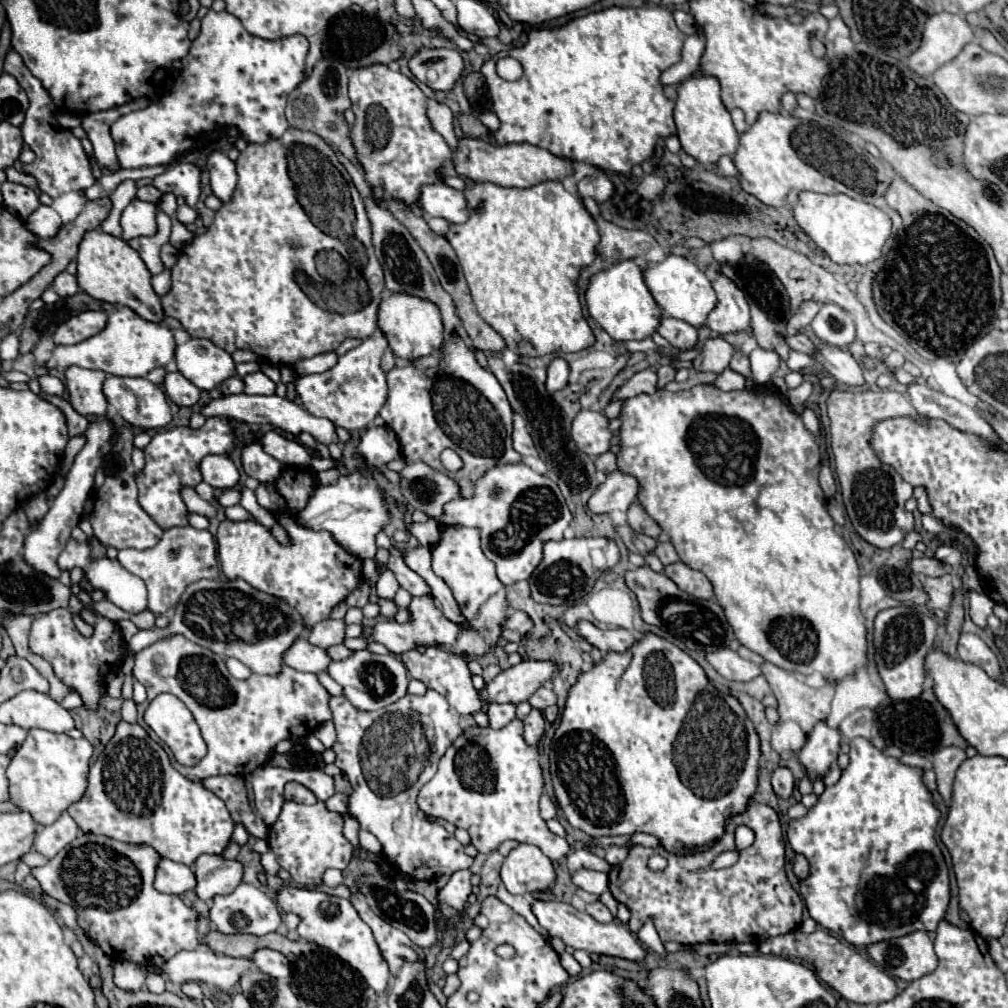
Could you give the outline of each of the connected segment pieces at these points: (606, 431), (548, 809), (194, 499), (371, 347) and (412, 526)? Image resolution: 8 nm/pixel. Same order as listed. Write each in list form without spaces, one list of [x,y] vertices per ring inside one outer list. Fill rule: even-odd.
[[[580,410],[572,422],[572,440],[582,452],[590,456],[600,456],[608,452],[612,440],[608,418],[600,412]]]
[[[542,794],[542,798],[540,798],[540,812],[542,812],[542,818],[544,820],[550,820],[550,818],[556,818],[556,806],[554,806],[554,802],[548,798],[548,794]]]
[[[184,488],[182,490],[182,496],[184,496],[184,502],[186,502],[186,506],[188,506],[188,510],[192,514],[200,514],[200,516],[206,516],[206,518],[214,518],[216,516],[216,508],[210,502],[202,500],[196,494],[194,488]]]
[[[366,338],[360,346],[348,350],[344,356],[338,358],[338,364],[320,374],[300,376],[296,380],[296,390],[302,398],[304,408],[314,416],[324,416],[332,420],[336,426],[342,426],[350,432],[362,432],[368,424],[376,418],[378,410],[386,402],[388,388],[386,388],[386,374],[380,368],[380,360],[384,350],[388,348],[386,338]]]
[[[426,520],[420,524],[410,522],[406,524],[406,530],[420,542],[420,546],[426,546],[426,548],[432,548],[440,540],[440,524],[436,520]]]

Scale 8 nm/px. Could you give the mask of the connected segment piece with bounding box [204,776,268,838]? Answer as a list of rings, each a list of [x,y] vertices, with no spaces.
[[[210,776],[204,780],[204,786],[212,790],[228,808],[234,822],[244,824],[244,828],[254,838],[266,838],[266,824],[252,812],[248,802],[248,790],[242,776]]]

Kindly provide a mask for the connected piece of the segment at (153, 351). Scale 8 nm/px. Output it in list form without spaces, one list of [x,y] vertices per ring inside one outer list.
[[[124,306],[116,312],[112,312],[112,318],[108,318],[106,328],[92,338],[78,342],[74,346],[56,346],[52,350],[52,358],[46,362],[48,368],[90,368],[90,370],[102,370],[106,374],[114,376],[146,376],[154,368],[166,366],[174,358],[174,334],[168,326],[158,322],[148,322],[140,318],[132,308]]]

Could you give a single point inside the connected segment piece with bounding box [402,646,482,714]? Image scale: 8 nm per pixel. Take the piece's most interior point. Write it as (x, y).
(446, 673)

